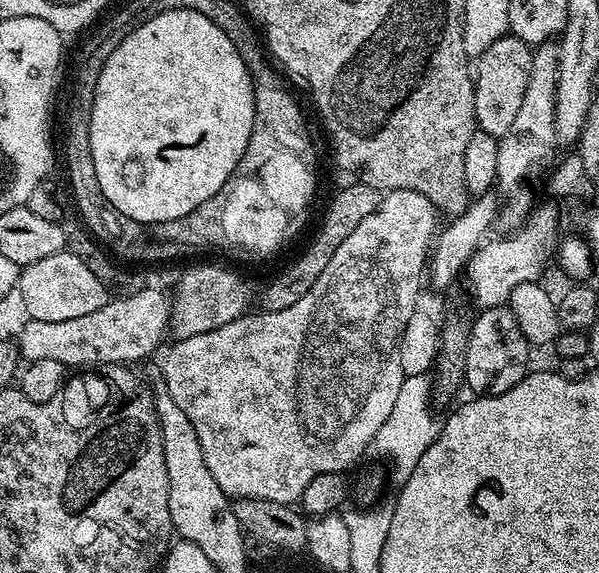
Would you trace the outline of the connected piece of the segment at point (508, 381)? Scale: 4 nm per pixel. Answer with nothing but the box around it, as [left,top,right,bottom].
[465,303,532,395]

